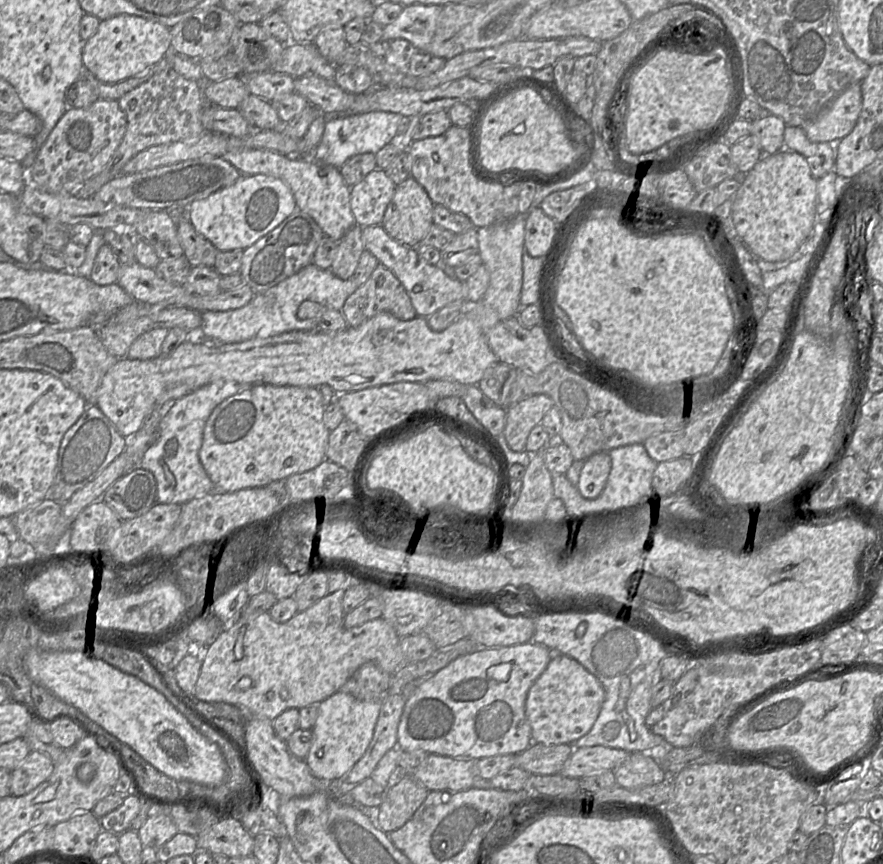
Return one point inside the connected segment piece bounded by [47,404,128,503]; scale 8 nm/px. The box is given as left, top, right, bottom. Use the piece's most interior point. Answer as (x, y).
(92, 443)

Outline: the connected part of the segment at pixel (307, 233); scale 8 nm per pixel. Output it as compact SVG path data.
M297 209L275 229L243 250L240 275L245 284L256 293L261 293L296 274L312 263L314 253L324 232L316 221Z

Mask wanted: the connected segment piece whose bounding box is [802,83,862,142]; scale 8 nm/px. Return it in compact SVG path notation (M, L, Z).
M861 83L847 87L802 128L812 142L838 142L855 127L862 109Z

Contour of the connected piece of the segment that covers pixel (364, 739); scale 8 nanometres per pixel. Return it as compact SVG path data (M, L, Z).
M338 691L318 705L318 716L312 729L313 743L305 761L317 778L340 783L367 750L381 710L381 702L368 702Z

